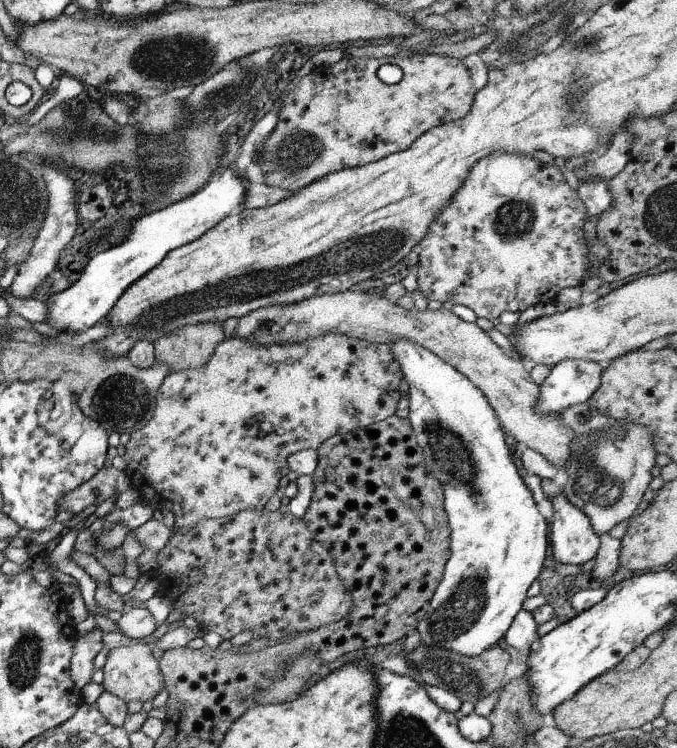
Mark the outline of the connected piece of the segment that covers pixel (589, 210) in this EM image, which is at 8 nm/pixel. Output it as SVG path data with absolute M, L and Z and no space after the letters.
M578 180L576 195L585 206L585 216L597 221L597 216L613 204L606 180Z

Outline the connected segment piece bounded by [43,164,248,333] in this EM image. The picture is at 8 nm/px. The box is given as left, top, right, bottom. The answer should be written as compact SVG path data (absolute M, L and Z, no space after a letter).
M233 164L225 167L219 178L211 180L196 193L135 220L129 236L119 246L95 254L73 284L61 292L49 294L43 301L49 310L43 322L57 332L79 333L91 328L111 310L121 292L153 266L157 266L166 252L199 238L219 220L240 210L248 182L233 169Z

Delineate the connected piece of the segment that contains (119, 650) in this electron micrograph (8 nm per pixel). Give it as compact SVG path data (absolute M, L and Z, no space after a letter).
M141 643L131 646L119 646L107 651L105 664L102 667L103 680L101 686L105 692L113 694L121 702L146 702L153 699L163 689L163 676L158 667L158 661L151 654L151 648Z

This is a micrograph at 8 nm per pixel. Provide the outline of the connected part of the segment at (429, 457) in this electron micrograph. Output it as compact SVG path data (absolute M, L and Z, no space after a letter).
M401 338L395 340L393 344L387 346L395 358L395 362L399 365L402 378L405 378L407 382L408 390L407 396L409 402L407 422L413 430L413 438L417 442L417 446L421 448L421 458L423 458L423 468L437 479L439 484L443 486L443 510L445 510L445 516L447 518L447 525L449 531L449 558L443 566L443 572L441 580L437 584L437 588L433 592L431 600L429 600L429 608L425 612L425 616L417 622L414 630L417 630L419 634L420 644L427 646L427 648L445 648L449 652L461 654L461 656L467 656L467 658L476 657L485 652L487 648L491 648L493 644L496 644L499 638L504 638L505 631L511 626L515 614L522 609L523 601L525 600L525 592L527 588L531 586L531 582L539 576L541 568L543 568L543 562L545 562L545 556L547 556L547 526L545 519L537 511L535 502L532 498L531 492L525 486L523 479L517 473L517 470L511 462L511 442L506 433L502 430L498 419L496 418L494 410L489 406L489 402L485 395L465 378L462 374L459 374L452 366L449 366L446 362L443 362L440 358L437 358L435 354L427 352L425 348L409 342Z

